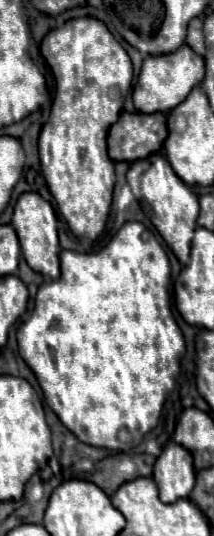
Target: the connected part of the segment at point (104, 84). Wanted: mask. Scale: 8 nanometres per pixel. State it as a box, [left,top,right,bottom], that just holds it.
[38,17,133,241]

